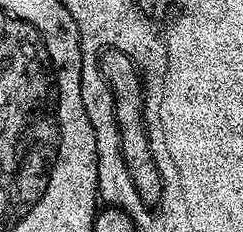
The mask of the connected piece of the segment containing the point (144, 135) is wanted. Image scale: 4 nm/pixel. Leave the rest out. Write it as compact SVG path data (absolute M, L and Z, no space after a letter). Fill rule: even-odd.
M114 47L104 48L98 54L97 60L99 62L99 73L106 79L107 86L109 86L113 95L112 120L119 131L119 146L126 170L129 171L130 179L132 179L134 187L137 188L144 206L158 206L163 197L163 180L153 155L151 140L148 138L146 105L144 103L146 90L141 71L135 64L134 58Z

